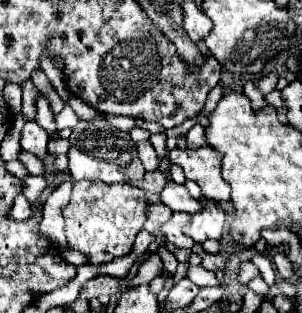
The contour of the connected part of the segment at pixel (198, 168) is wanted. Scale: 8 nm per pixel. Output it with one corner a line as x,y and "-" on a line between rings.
202,146
196,150
170,150
170,162
184,170
184,176
192,176
194,182
202,190
202,198
212,202
228,202
230,200
230,184
224,182
220,176
220,154
210,148

